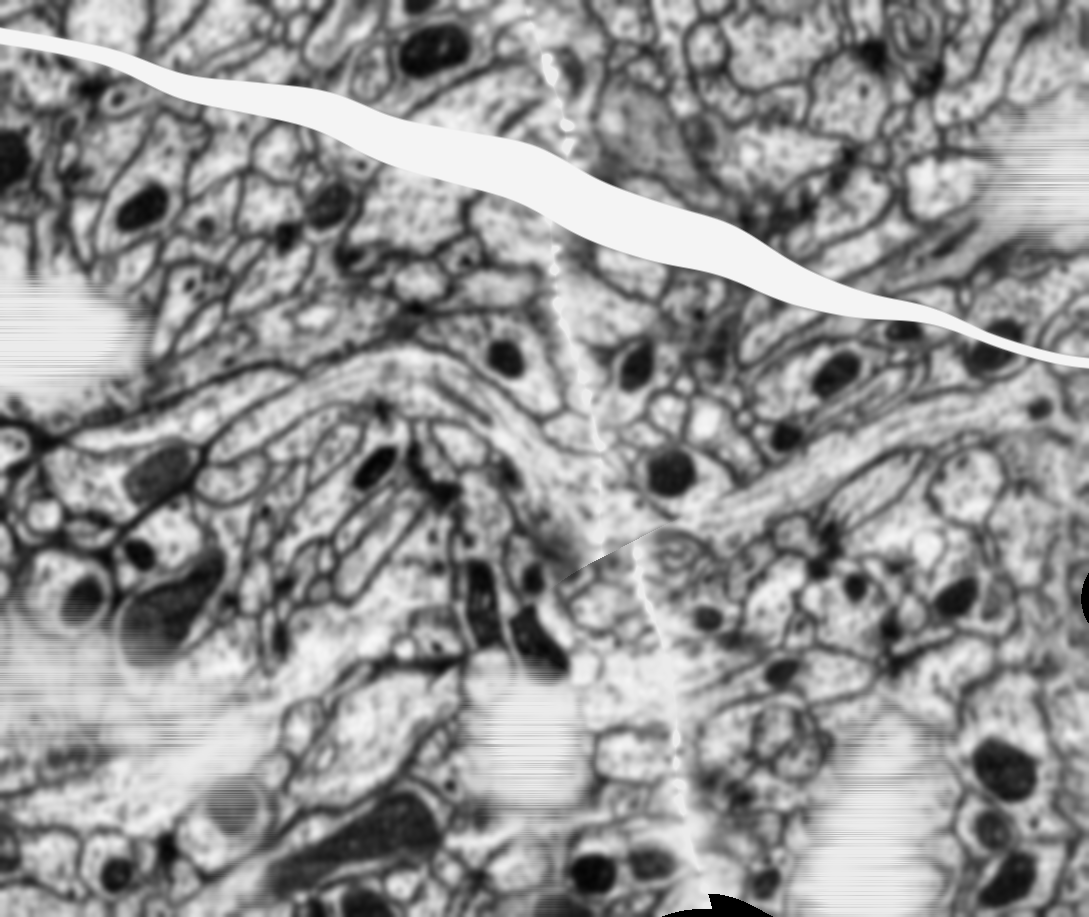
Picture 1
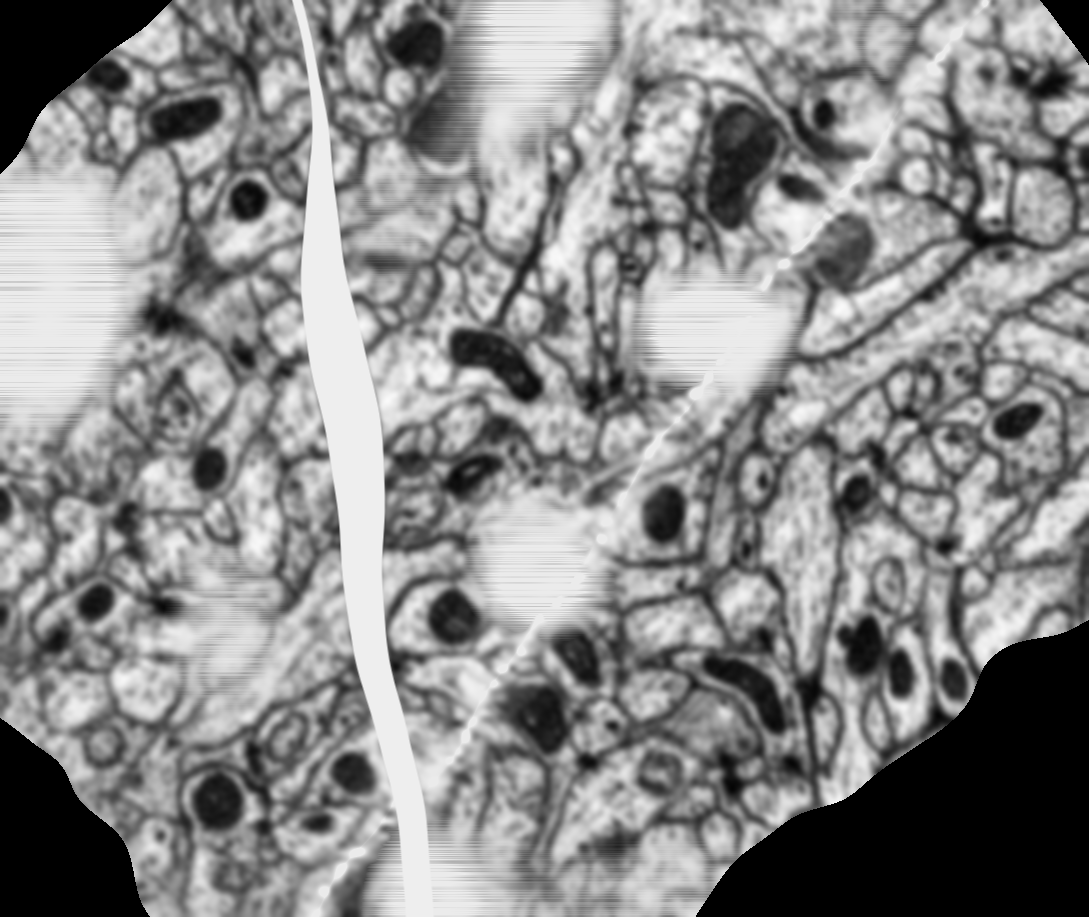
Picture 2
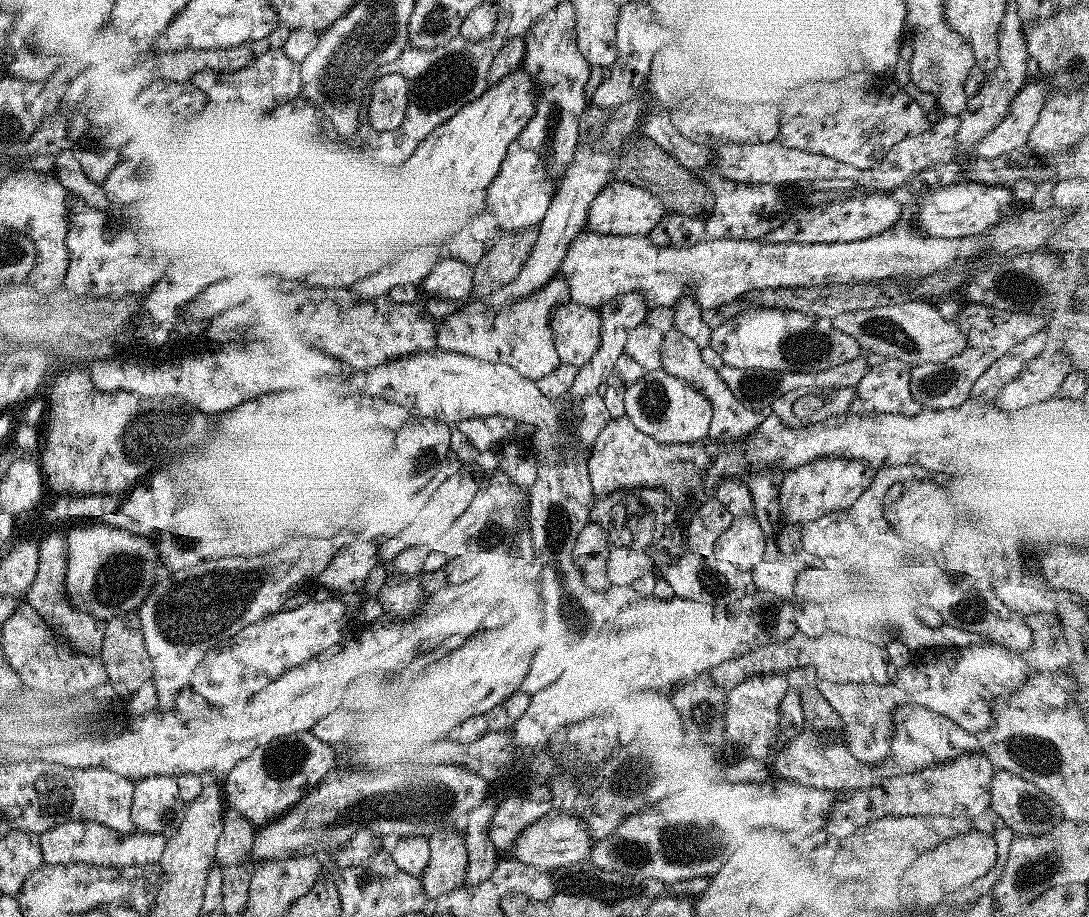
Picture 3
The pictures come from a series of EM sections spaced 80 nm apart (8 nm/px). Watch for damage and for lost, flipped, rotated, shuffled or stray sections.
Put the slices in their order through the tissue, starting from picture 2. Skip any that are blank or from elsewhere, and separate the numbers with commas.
2, 1, 3

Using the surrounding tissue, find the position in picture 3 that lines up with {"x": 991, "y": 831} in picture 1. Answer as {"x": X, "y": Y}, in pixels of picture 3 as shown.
{"x": 1030, "y": 806}

